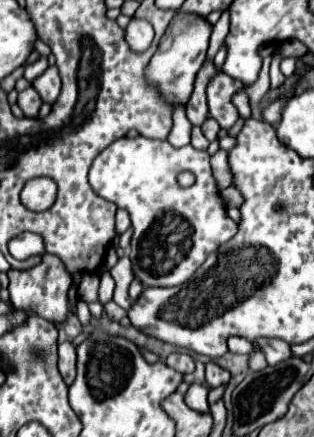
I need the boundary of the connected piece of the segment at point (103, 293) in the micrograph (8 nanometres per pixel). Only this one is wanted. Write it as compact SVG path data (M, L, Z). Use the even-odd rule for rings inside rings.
M100 277L100 289L98 289L98 301L106 305L112 299L114 291L114 279L112 277Z

